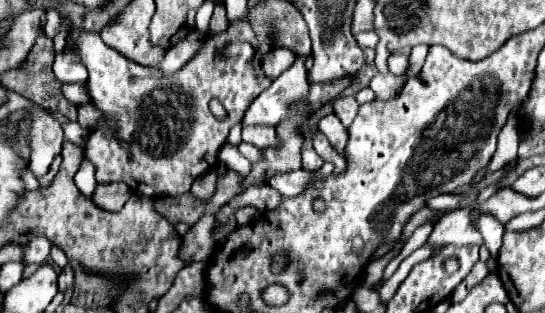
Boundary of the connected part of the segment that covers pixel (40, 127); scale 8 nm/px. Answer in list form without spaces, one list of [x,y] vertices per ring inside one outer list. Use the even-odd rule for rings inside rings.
[[[28,108],[30,120],[32,120],[32,132],[30,132],[30,170],[36,178],[42,178],[54,160],[54,156],[62,150],[64,132],[62,126],[46,112],[38,112]]]

